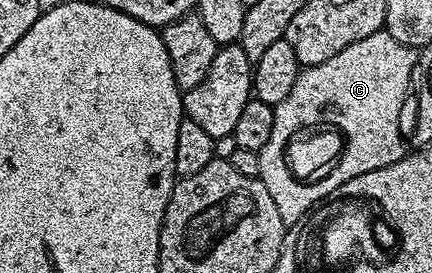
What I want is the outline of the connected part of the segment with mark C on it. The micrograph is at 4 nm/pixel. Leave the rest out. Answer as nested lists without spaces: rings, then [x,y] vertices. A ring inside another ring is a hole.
[[[380,31],[373,35],[365,35],[365,39],[357,39],[357,43],[349,43],[349,47],[345,47],[345,51],[337,51],[337,55],[333,55],[333,59],[325,59],[325,63],[317,63],[316,65],[300,68],[297,75],[297,83],[293,83],[293,88],[289,90],[289,95],[285,95],[285,99],[281,99],[281,103],[274,106],[273,131],[269,134],[269,143],[265,143],[265,147],[258,152],[259,162],[261,163],[261,171],[258,178],[265,183],[269,195],[273,195],[273,203],[277,203],[277,212],[281,214],[284,225],[290,227],[298,223],[302,217],[307,216],[309,211],[314,210],[316,206],[326,201],[327,196],[334,189],[341,187],[341,183],[345,183],[357,175],[365,175],[365,171],[377,171],[381,167],[389,167],[389,163],[397,163],[402,159],[405,155],[405,148],[403,149],[405,137],[404,134],[403,137],[399,134],[399,116],[403,113],[403,100],[406,97],[408,100],[409,90],[413,85],[416,60],[416,50],[409,48],[405,43],[397,43],[397,39],[393,39],[393,35]],[[319,121],[339,121],[339,125],[343,125],[343,133],[347,133],[347,153],[343,153],[343,161],[339,161],[339,169],[335,169],[335,173],[331,173],[331,181],[323,181],[323,185],[319,185],[319,181],[315,181],[315,185],[303,185],[303,181],[295,181],[295,177],[291,177],[291,173],[287,173],[287,165],[283,165],[283,141],[287,141],[287,137],[291,137],[291,133],[295,133],[295,129],[303,129],[303,125],[319,125]]]

